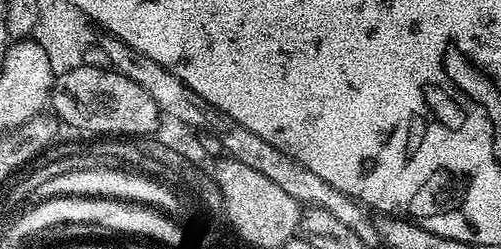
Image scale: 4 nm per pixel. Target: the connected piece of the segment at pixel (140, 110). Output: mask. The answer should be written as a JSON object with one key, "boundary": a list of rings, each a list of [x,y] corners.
{"boundary":[[[83,65],[78,69],[67,70],[54,79],[52,88],[57,92],[52,106],[57,109],[59,116],[68,119],[73,129],[86,128],[89,134],[100,134],[105,138],[153,136],[163,119],[151,94],[147,94],[143,86],[131,82],[131,78],[110,67]]]}

